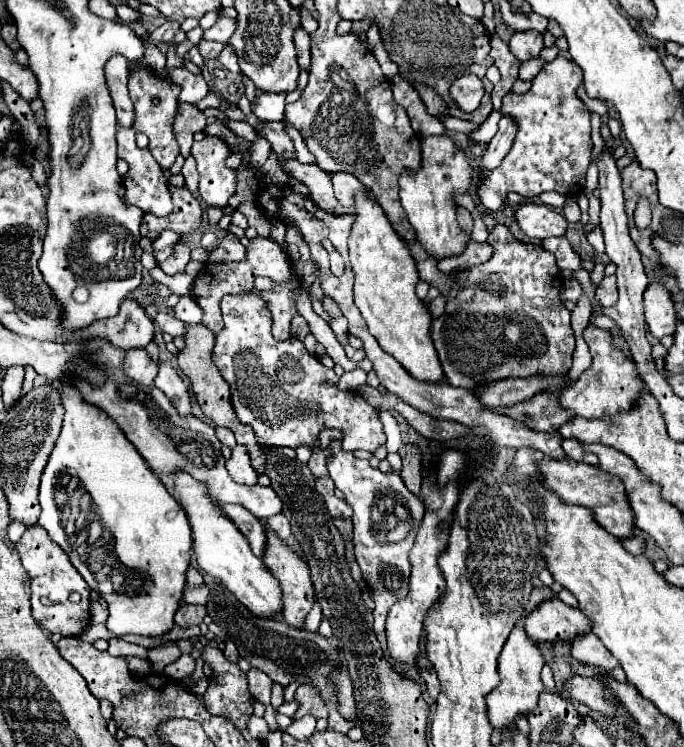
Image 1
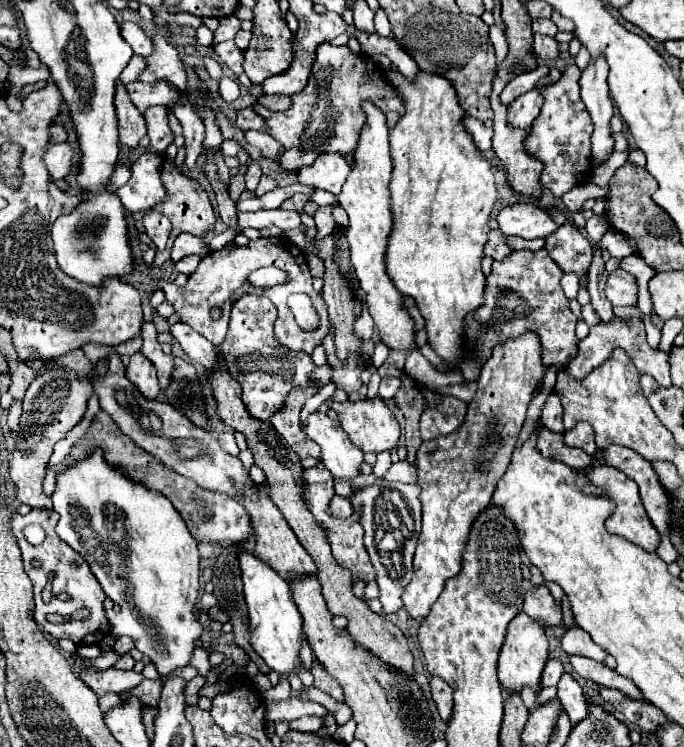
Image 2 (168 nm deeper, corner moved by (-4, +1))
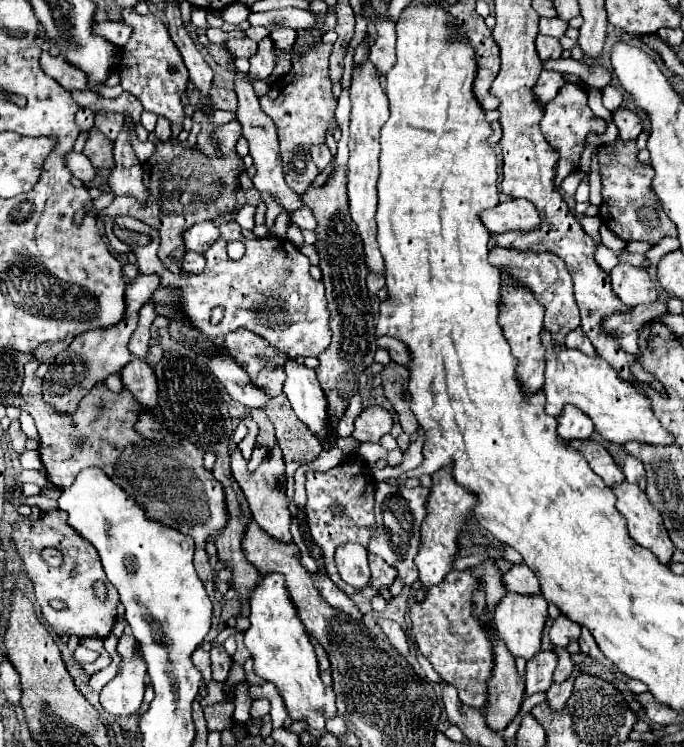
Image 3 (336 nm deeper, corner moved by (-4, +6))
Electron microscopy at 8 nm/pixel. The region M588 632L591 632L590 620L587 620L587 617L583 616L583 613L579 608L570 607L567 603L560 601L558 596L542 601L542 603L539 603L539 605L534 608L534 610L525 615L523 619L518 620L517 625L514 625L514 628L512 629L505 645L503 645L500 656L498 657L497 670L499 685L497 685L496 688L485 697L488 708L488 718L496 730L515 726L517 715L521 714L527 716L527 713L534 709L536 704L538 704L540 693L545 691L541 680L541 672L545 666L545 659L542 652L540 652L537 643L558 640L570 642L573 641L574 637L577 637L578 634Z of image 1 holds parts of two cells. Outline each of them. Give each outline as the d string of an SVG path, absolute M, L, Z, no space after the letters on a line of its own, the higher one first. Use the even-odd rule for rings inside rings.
M557 597L544 600L542 603L523 617L525 631L535 643L553 642L563 640L566 642L573 641L578 634L591 632L590 620L583 616L579 608L570 607L567 603L560 601Z
M518 620L498 657L499 685L485 697L488 718L496 730L515 726L517 715L527 716L527 713L538 704L540 693L545 691L541 680L544 666L545 659L538 644L527 635L523 620Z

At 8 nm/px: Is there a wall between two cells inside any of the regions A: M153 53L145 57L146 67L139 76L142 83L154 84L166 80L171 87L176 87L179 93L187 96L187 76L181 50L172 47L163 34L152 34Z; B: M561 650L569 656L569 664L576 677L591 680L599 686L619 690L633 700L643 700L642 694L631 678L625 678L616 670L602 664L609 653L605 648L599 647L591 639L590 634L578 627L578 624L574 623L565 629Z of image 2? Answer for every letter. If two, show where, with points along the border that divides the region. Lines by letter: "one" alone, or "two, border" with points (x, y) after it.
A: one
B: two, border (569, 656), (572, 654), (584, 655), (601, 662)

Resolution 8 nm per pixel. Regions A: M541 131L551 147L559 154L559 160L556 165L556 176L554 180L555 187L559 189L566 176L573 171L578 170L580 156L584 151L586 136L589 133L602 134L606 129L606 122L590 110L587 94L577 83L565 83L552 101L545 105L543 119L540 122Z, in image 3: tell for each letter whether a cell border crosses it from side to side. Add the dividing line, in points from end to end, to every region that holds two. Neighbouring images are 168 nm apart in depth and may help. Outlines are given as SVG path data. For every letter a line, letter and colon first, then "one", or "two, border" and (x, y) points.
A: one

